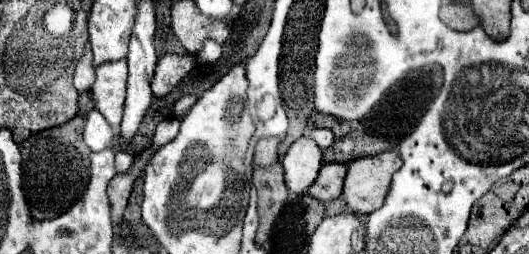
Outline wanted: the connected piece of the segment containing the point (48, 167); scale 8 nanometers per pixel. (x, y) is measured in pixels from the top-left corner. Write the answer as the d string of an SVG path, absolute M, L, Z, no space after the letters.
M73 118L63 126L41 130L21 144L23 192L35 222L45 216L57 218L67 212L83 194L89 182L89 146L83 142L83 118Z

